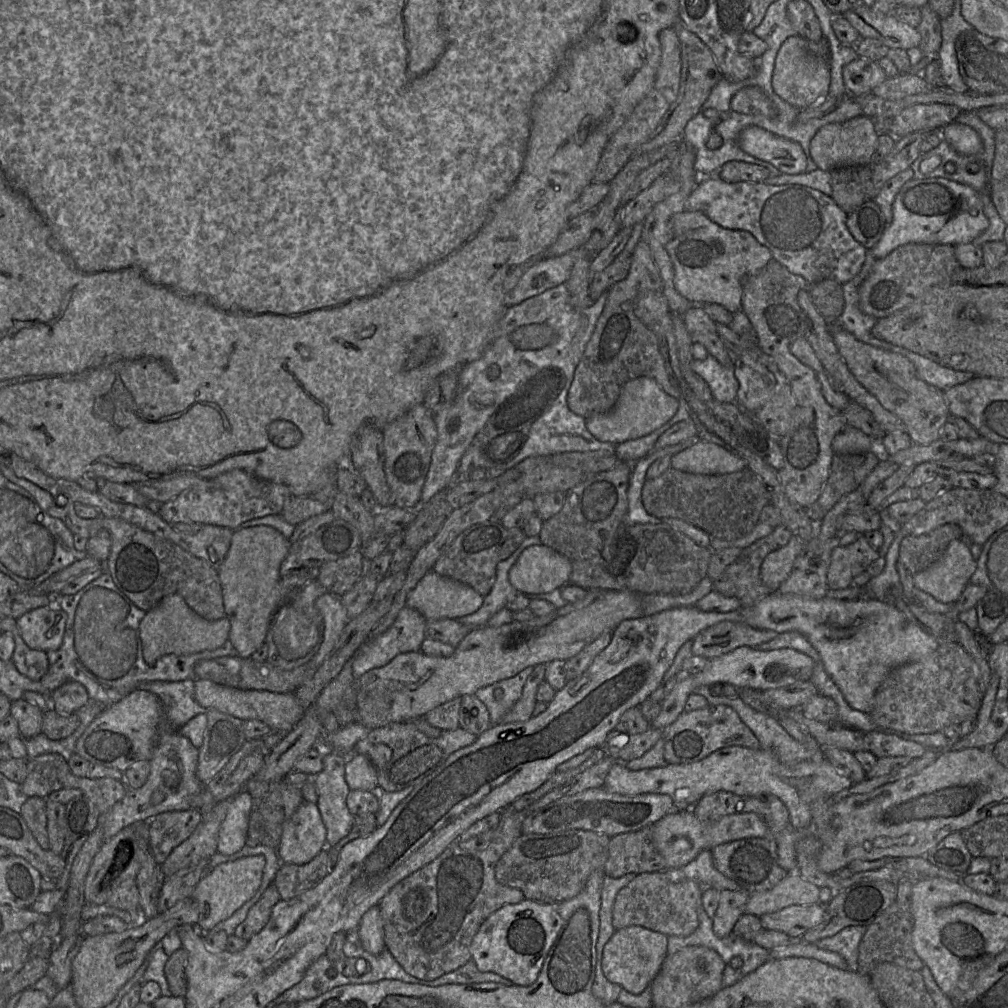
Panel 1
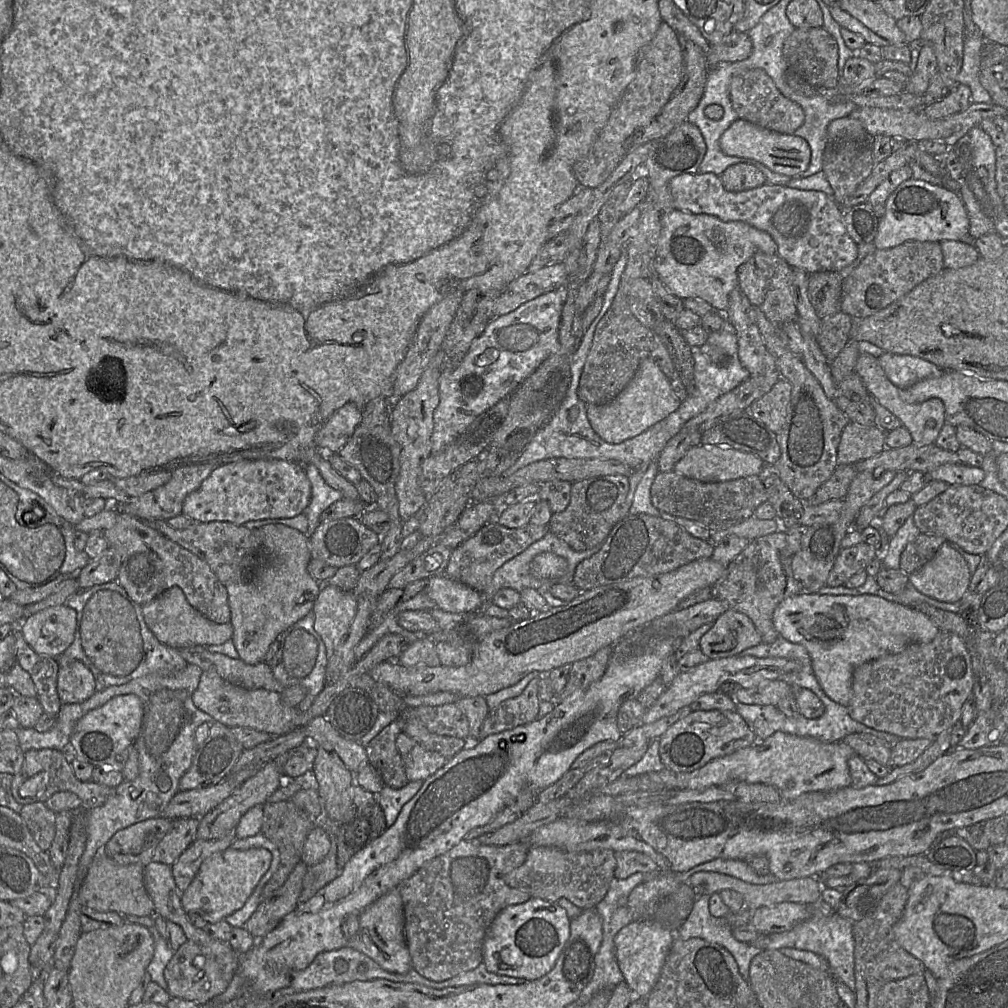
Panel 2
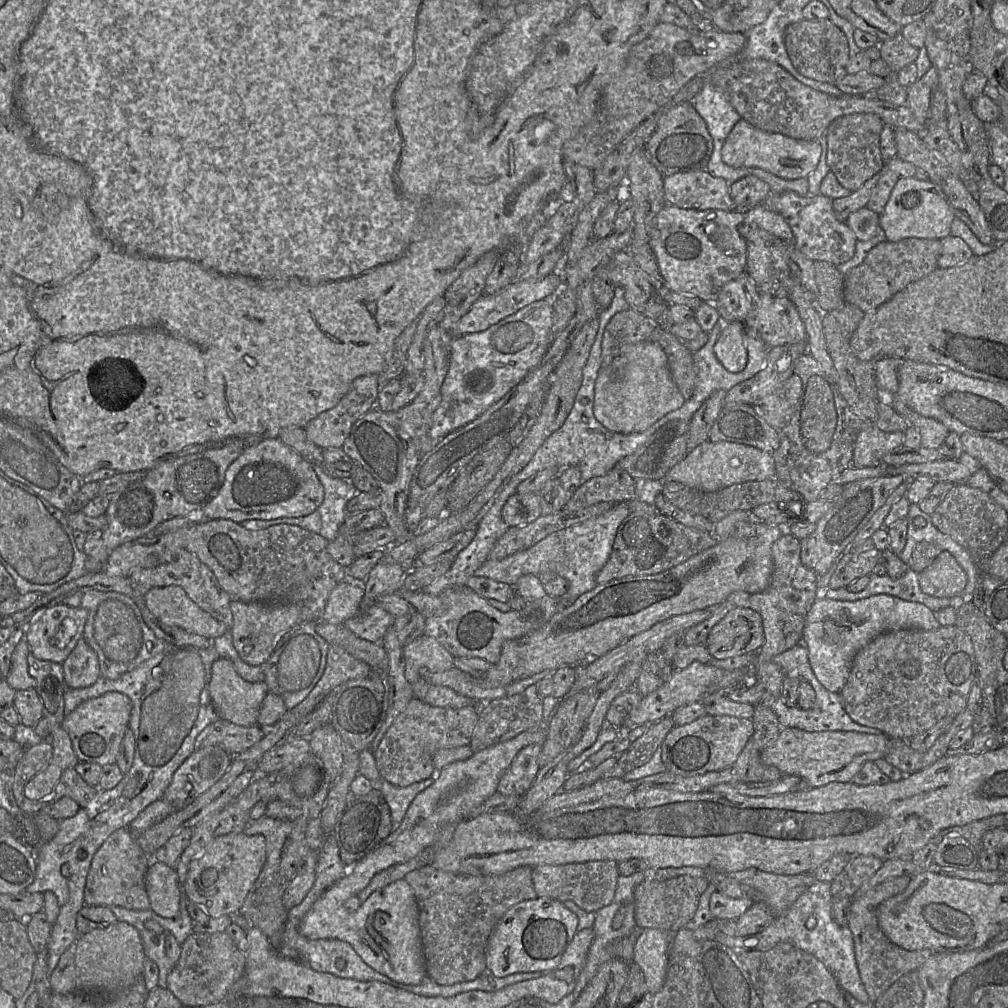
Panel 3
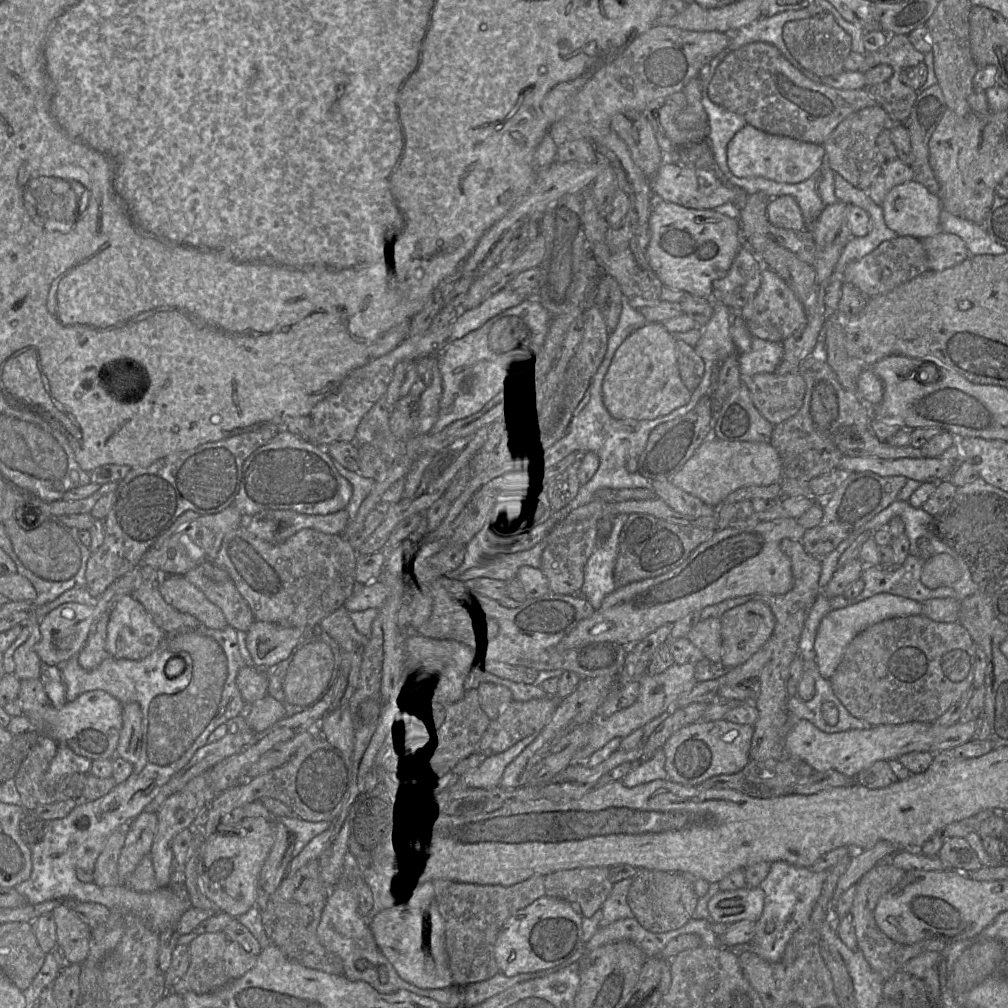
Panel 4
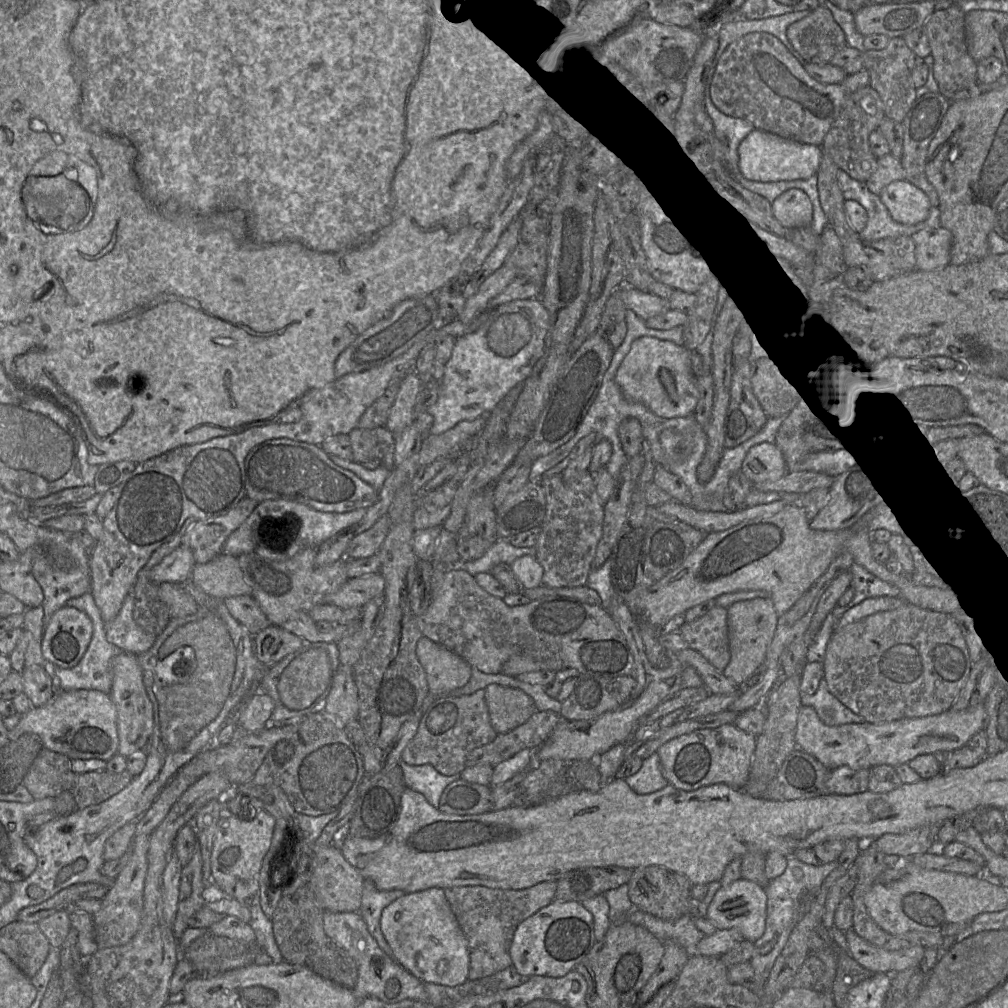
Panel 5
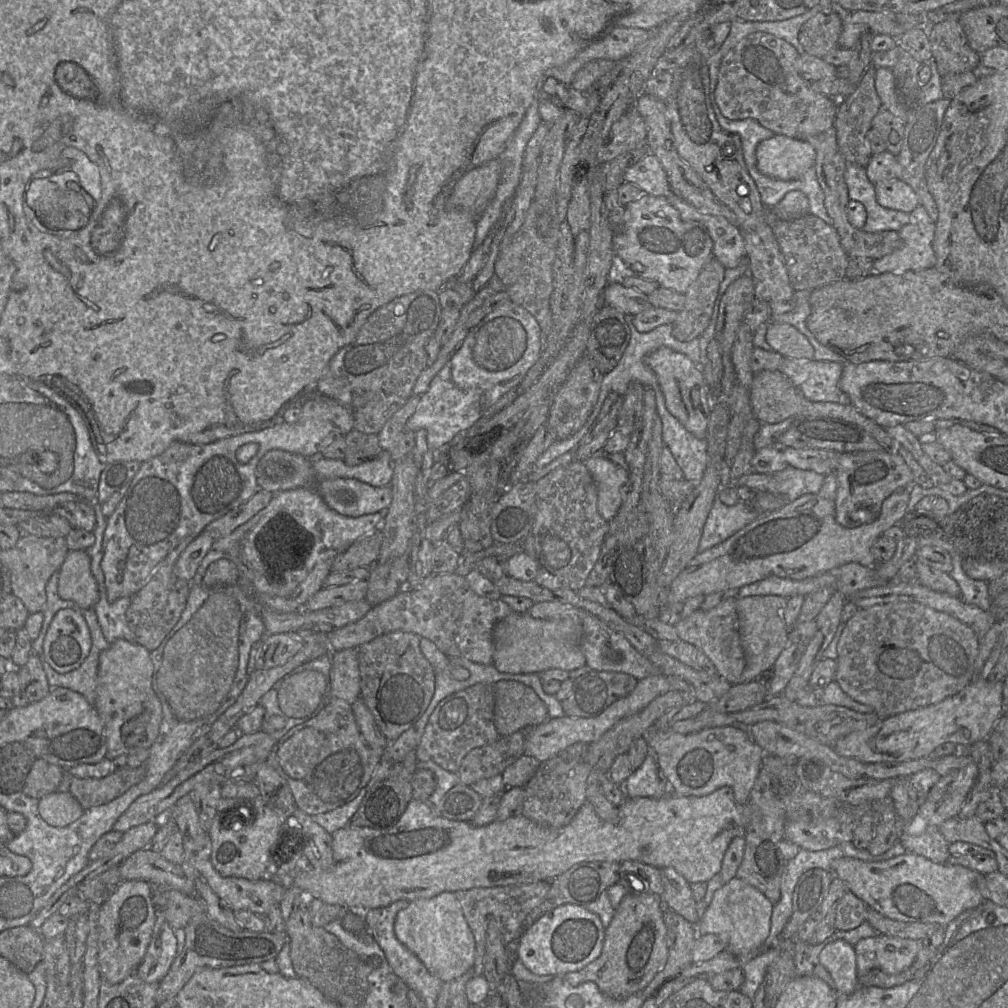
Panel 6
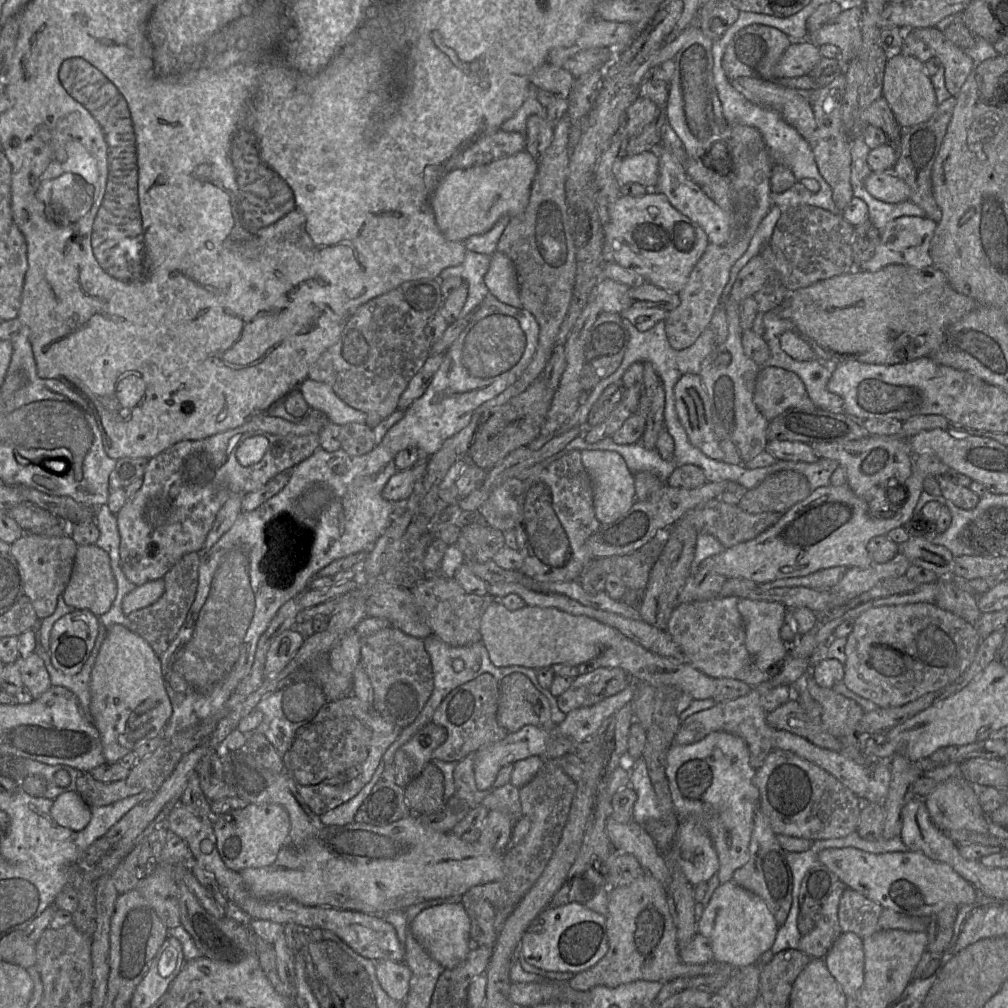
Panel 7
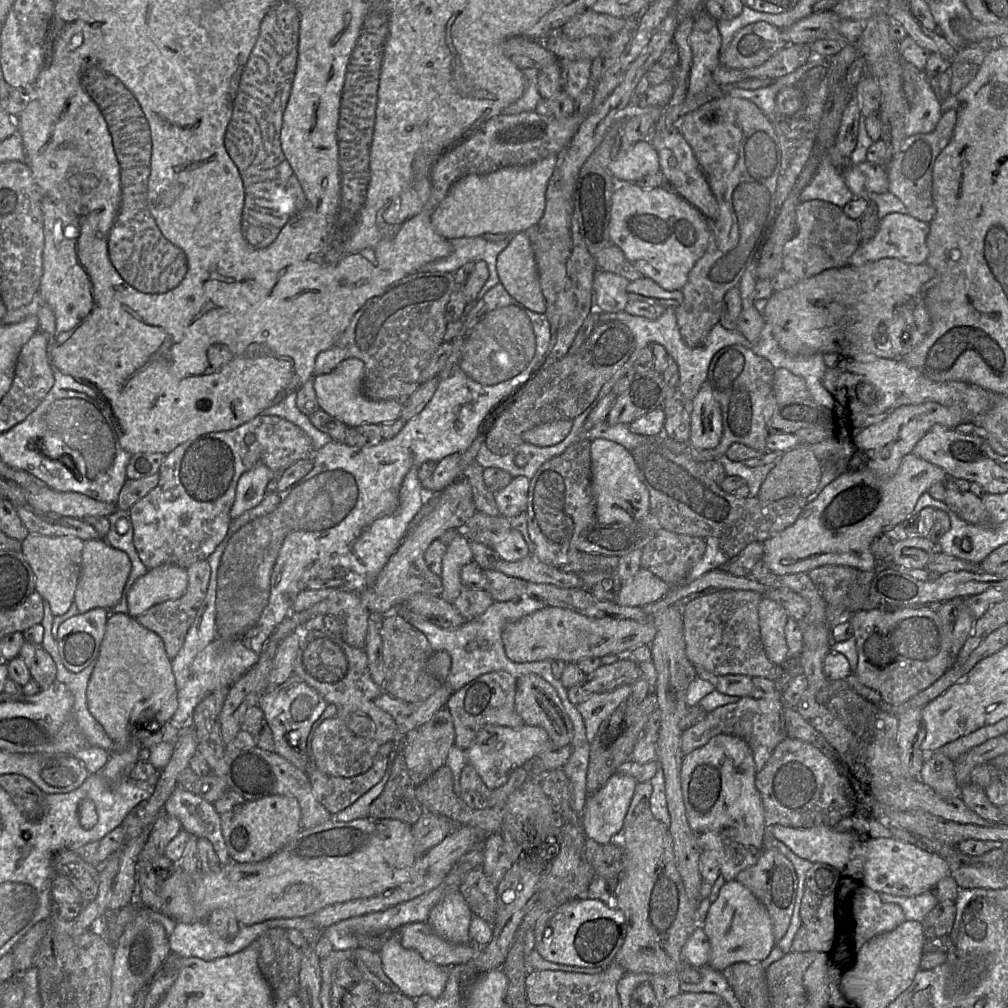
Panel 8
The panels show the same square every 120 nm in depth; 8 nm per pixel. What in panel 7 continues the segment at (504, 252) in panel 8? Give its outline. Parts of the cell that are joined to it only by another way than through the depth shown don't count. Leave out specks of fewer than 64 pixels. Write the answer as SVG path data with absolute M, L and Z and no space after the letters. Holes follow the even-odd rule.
M496 250L484 280L490 294L499 301L522 308L515 266L508 256Z

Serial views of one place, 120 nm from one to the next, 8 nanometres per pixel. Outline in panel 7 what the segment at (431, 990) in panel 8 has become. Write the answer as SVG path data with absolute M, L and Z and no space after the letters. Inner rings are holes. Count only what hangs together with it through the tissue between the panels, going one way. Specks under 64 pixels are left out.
M373 960L376 962L376 977L392 999L403 1002L410 988L411 970L405 962L392 960Z

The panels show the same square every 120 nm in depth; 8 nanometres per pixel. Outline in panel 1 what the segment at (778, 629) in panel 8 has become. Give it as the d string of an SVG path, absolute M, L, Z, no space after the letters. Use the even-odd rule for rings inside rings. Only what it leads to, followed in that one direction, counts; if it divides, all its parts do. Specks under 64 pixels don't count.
M722 621L693 639L692 654L713 659L741 646L759 646L777 635L775 631L760 630L742 622Z

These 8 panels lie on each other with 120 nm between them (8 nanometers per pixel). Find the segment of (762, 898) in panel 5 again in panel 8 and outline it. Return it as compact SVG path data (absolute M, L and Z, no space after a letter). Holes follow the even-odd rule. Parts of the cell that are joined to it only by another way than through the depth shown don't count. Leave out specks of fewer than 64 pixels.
M725 881L720 886L715 899L709 904L702 929L710 943L707 965L721 973L736 962L761 962L775 947L773 926L766 907L747 888L735 881Z

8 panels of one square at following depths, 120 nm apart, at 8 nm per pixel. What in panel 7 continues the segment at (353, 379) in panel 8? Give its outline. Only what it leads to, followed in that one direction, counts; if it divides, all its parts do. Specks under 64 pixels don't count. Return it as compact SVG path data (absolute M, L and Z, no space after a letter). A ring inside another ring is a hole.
M307 378L299 389L309 407L325 413L331 422L339 426L349 423L366 424L367 414L346 404L337 396L330 385Z

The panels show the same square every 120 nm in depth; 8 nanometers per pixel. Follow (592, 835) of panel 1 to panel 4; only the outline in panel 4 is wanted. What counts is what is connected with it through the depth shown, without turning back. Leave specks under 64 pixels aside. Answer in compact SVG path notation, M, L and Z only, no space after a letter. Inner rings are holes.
M575 868L547 874L544 876L545 896L578 903L583 915L592 917L613 888L609 868Z

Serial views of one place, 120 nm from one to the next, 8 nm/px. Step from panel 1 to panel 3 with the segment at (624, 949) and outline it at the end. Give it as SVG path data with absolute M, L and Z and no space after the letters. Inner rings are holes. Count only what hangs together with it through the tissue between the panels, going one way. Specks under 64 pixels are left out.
M637 929L631 963L642 970L647 992L651 994L657 993L664 985L673 934L659 929Z

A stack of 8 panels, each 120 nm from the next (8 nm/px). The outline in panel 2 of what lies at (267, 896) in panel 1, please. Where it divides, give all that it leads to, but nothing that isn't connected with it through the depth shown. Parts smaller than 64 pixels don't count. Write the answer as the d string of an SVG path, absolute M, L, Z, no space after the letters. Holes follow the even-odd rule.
M300 860L284 885L277 889L270 898L259 903L245 924L245 929L255 939L263 938L276 928L287 914L296 909L307 871L308 867Z

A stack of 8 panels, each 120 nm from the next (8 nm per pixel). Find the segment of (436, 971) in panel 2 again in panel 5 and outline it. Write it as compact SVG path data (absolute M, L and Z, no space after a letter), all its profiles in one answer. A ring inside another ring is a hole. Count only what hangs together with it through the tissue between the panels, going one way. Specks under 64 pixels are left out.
M545 881L521 890L484 886L444 889L451 910L467 939L470 957L468 980L494 975L512 965L509 948L517 926L550 904L554 900L556 888L556 881Z

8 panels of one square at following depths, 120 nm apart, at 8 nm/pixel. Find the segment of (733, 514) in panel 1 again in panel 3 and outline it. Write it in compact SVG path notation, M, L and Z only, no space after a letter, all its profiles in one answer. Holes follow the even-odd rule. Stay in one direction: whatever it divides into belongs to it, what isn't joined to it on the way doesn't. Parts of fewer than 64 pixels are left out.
M767 479L763 481L750 481L728 486L716 492L702 492L679 482L666 481L663 483L662 495L677 508L705 517L716 524L733 511L751 511L753 508L774 500L777 480Z

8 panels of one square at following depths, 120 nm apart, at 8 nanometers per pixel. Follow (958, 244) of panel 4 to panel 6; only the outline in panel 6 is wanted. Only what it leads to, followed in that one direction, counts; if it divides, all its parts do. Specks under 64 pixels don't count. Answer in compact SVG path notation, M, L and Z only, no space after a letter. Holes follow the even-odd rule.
M936 222L906 224L899 231L902 246L880 259L874 260L876 273L918 271L934 268L936 256L933 239Z

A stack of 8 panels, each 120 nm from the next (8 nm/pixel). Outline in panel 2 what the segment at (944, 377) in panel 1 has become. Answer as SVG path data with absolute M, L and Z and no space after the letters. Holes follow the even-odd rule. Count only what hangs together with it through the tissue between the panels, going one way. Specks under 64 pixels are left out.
M885 352L878 360L886 377L902 390L921 380L939 377L944 372L936 365L911 355Z

